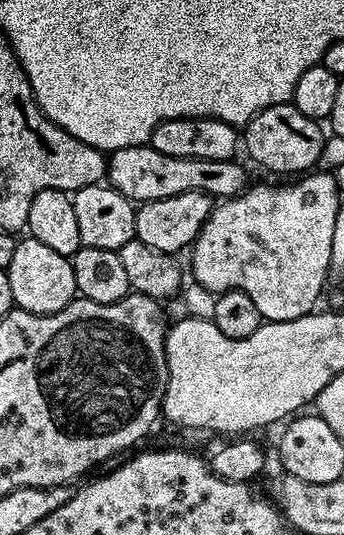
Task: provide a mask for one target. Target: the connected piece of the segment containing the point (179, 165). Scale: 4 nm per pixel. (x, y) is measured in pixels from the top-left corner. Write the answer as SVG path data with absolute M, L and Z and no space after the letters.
M146 143L132 145L126 149L114 149L107 157L107 184L118 189L124 197L134 203L155 199L167 199L183 191L199 191L217 199L237 196L246 188L245 169L236 160L179 159L175 155L163 155Z

